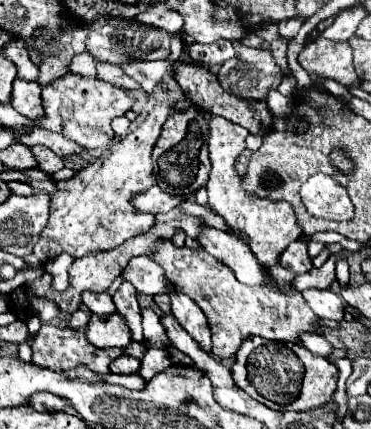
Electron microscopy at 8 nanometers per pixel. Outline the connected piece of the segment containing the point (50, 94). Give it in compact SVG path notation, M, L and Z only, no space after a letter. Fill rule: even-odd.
M68 73L52 81L48 87L42 87L42 101L46 115L36 123L46 127L48 131L56 131L66 135L68 139L74 139L86 149L104 147L114 137L110 121L118 115L124 115L134 103L128 91L124 91L122 87L114 87L102 79L82 77L76 73Z

